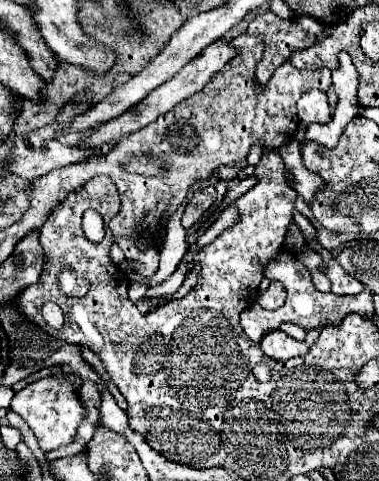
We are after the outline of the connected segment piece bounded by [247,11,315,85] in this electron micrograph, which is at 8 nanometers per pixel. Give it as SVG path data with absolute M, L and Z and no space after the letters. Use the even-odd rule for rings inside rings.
M265 11L257 15L247 29L247 35L263 37L265 53L255 71L259 84L265 85L272 77L275 69L281 66L293 51L305 49L315 43L313 37L305 37L305 31L293 19L279 19L275 13Z

